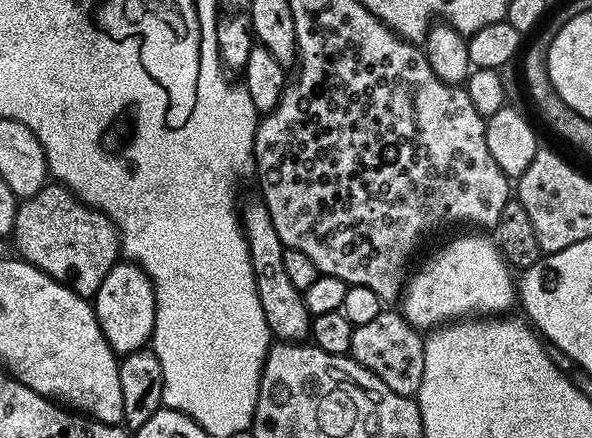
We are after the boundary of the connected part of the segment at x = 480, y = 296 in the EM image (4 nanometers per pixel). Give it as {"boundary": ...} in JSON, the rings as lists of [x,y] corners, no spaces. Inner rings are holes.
{"boundary":[[[465,232],[462,238],[453,238],[442,250],[437,250],[421,266],[421,271],[414,273],[408,279],[399,302],[400,313],[405,315],[405,321],[410,326],[417,327],[422,332],[440,328],[454,320],[466,316],[501,316],[518,301],[515,274],[505,257],[501,254],[496,241],[489,238],[485,232]]]}

